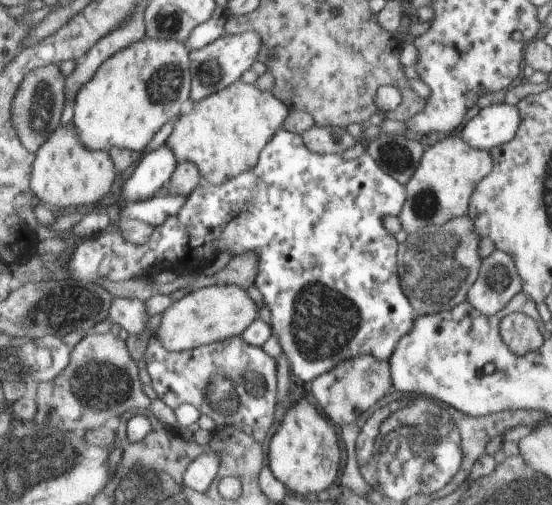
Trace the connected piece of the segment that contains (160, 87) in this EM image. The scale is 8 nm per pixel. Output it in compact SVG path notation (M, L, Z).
M146 37L140 42L135 42L133 45L130 45L127 49L121 50L118 54L115 54L112 58L109 58L104 65L101 66L101 69L98 70L96 76L93 80L90 81L76 97L75 104L75 116L73 119L74 124L78 127L78 130L81 132L81 139L83 143L94 150L105 150L111 151L114 147L126 147L127 149L132 149L143 152L150 146L150 142L156 138L156 134L174 118L180 118L182 116L182 106L186 100L192 98L193 94L193 58L192 51L188 51L186 44L180 42L178 39L171 38L152 38Z

